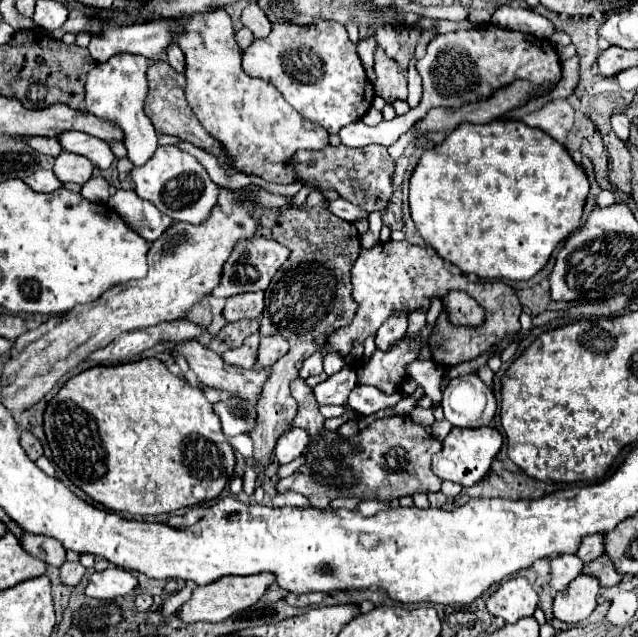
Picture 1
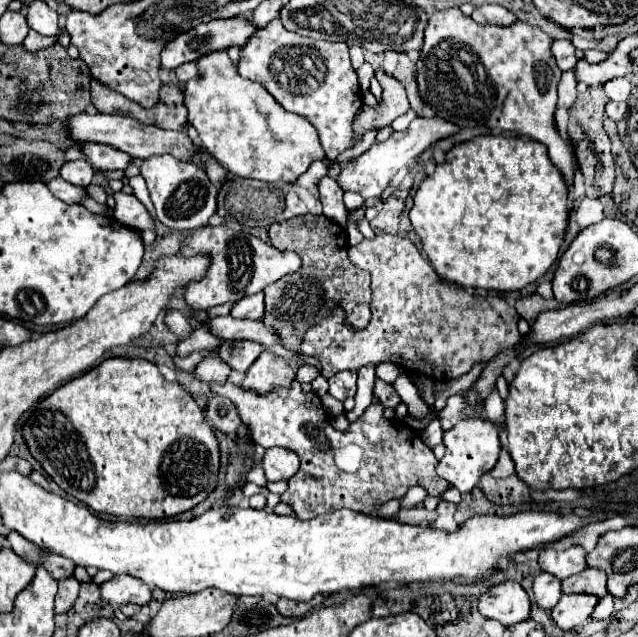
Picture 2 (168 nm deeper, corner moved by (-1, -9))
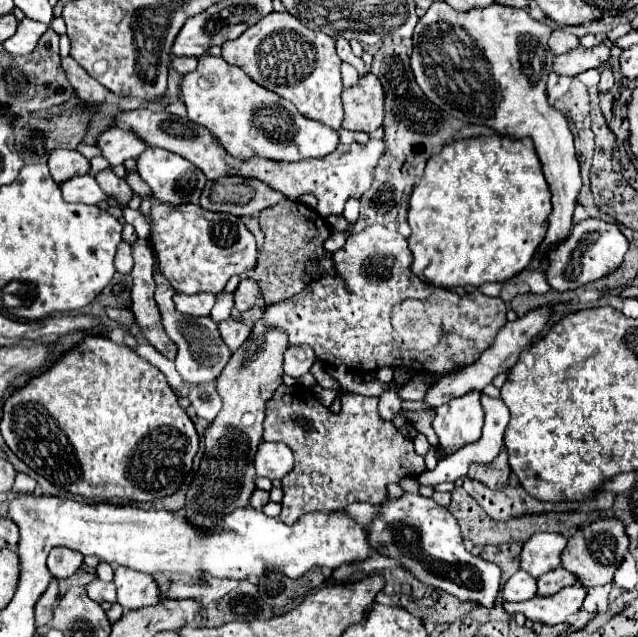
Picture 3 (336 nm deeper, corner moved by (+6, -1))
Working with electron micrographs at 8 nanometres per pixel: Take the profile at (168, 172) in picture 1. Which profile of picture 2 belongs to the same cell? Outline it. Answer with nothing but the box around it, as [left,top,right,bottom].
[140,155,218,231]

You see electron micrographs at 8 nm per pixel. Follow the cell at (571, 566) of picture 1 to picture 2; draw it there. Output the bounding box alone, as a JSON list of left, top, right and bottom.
[534,573,562,609]

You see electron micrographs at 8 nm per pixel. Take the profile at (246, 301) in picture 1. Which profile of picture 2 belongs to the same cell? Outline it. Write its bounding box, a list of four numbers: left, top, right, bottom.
[230,293,264,319]

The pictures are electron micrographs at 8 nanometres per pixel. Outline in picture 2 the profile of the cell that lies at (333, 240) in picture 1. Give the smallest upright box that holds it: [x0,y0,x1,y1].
[264,215,370,355]

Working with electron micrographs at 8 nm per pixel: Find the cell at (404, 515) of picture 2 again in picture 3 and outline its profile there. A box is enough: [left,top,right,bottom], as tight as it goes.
[341,503,379,525]

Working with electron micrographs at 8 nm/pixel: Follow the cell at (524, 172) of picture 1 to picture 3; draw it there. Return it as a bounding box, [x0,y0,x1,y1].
[407,135,551,289]

